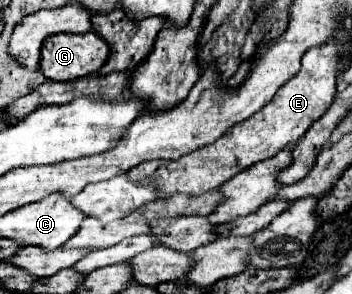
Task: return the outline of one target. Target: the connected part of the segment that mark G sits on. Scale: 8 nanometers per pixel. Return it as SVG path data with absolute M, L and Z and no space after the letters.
M93 31L75 35L75 33L57 33L49 39L45 39L41 47L41 69L45 71L47 79L53 81L69 81L83 75L91 75L101 69L101 65L109 57L109 45Z

